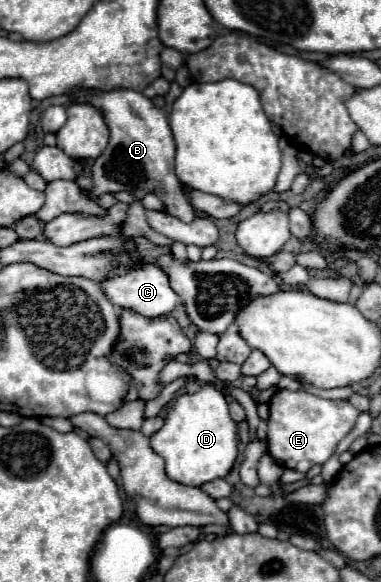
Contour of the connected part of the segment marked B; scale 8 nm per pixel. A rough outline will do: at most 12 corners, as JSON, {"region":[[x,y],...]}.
{"region":[[76,87],[110,129],[88,197],[150,191],[194,215],[164,111],[134,89]]}

